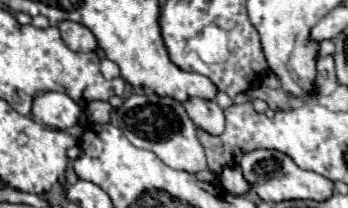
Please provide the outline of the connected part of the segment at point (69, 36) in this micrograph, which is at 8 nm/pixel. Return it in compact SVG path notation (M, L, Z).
M61 21L57 27L69 49L83 51L83 53L97 49L97 39L85 25L75 23L75 21Z

